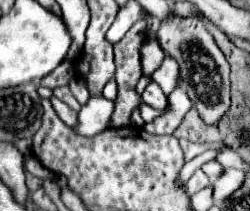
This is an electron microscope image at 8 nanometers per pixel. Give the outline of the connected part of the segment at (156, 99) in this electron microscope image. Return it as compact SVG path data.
M150 82L142 94L142 102L144 104L150 104L152 108L158 108L158 110L164 110L166 108L166 96L164 92L160 90L160 86L156 82Z

